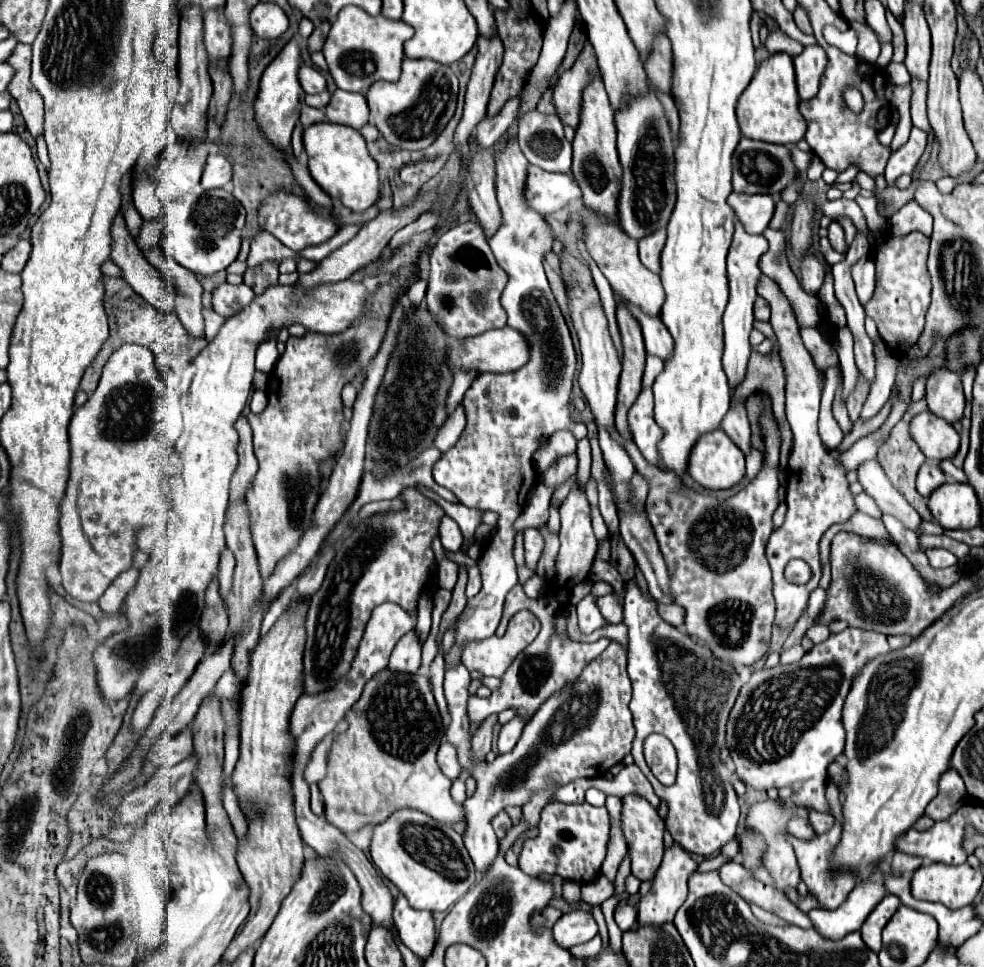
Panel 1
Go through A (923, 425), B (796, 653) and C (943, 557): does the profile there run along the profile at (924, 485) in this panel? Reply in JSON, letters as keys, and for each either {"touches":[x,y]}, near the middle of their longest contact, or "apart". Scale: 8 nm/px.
{"A":{"touches":[933,459]},"B":"apart","C":"apart"}

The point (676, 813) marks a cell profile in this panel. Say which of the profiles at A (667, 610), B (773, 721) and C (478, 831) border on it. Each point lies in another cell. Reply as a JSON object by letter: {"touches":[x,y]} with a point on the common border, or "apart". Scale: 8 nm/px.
{"A":{"touches":[663,618]},"B":{"touches":[729,714]},"C":{"touches":[630,700]}}

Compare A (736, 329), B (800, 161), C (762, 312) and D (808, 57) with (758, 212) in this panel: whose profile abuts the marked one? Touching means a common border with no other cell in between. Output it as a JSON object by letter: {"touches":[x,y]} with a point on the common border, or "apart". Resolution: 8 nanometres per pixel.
{"A":{"touches":[745,229]},"B":"apart","C":"apart","D":"apart"}

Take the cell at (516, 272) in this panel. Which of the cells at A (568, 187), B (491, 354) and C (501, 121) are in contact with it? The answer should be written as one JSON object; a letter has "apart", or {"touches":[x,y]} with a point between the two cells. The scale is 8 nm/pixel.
{"A":{"touches":[525,196]},"B":{"touches":[528,353]},"C":{"touches":[495,140]}}

